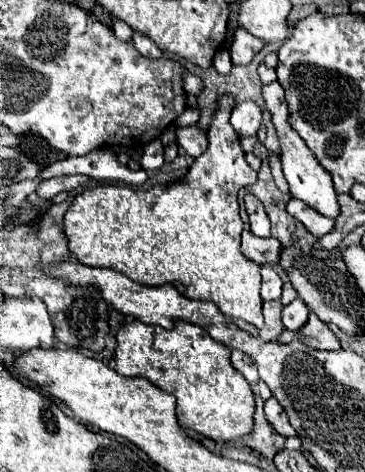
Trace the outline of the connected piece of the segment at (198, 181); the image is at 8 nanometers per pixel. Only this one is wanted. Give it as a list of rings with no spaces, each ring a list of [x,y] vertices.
[[[220,97],[220,109],[208,127],[210,145],[192,163],[190,171],[180,179],[178,185],[162,183],[150,189],[132,189],[128,185],[98,185],[84,189],[76,195],[64,217],[64,231],[68,235],[68,249],[78,259],[78,263],[124,273],[134,283],[148,287],[170,283],[188,299],[212,301],[224,315],[242,319],[260,329],[264,321],[260,297],[260,265],[246,259],[240,251],[240,233],[244,223],[238,215],[236,201],[238,191],[256,181],[256,171],[252,171],[246,163],[238,135],[228,121],[232,105],[232,97]]]

